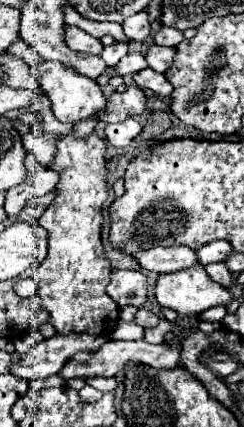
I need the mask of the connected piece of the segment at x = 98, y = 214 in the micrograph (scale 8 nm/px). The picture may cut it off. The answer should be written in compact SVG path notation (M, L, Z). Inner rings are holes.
M46 93L36 95L36 99L28 107L24 107L24 111L42 119L38 123L38 129L42 133L52 133L58 137L56 155L50 167L60 173L60 181L56 185L58 197L40 219L40 225L48 231L48 255L32 275L38 285L38 293L30 297L30 301L48 311L48 323L56 329L58 335L108 335L116 327L120 309L116 301L106 293L112 265L106 259L100 239L104 223L102 209L108 199L106 143L96 133L86 139L74 137L74 125L62 123L54 117Z

